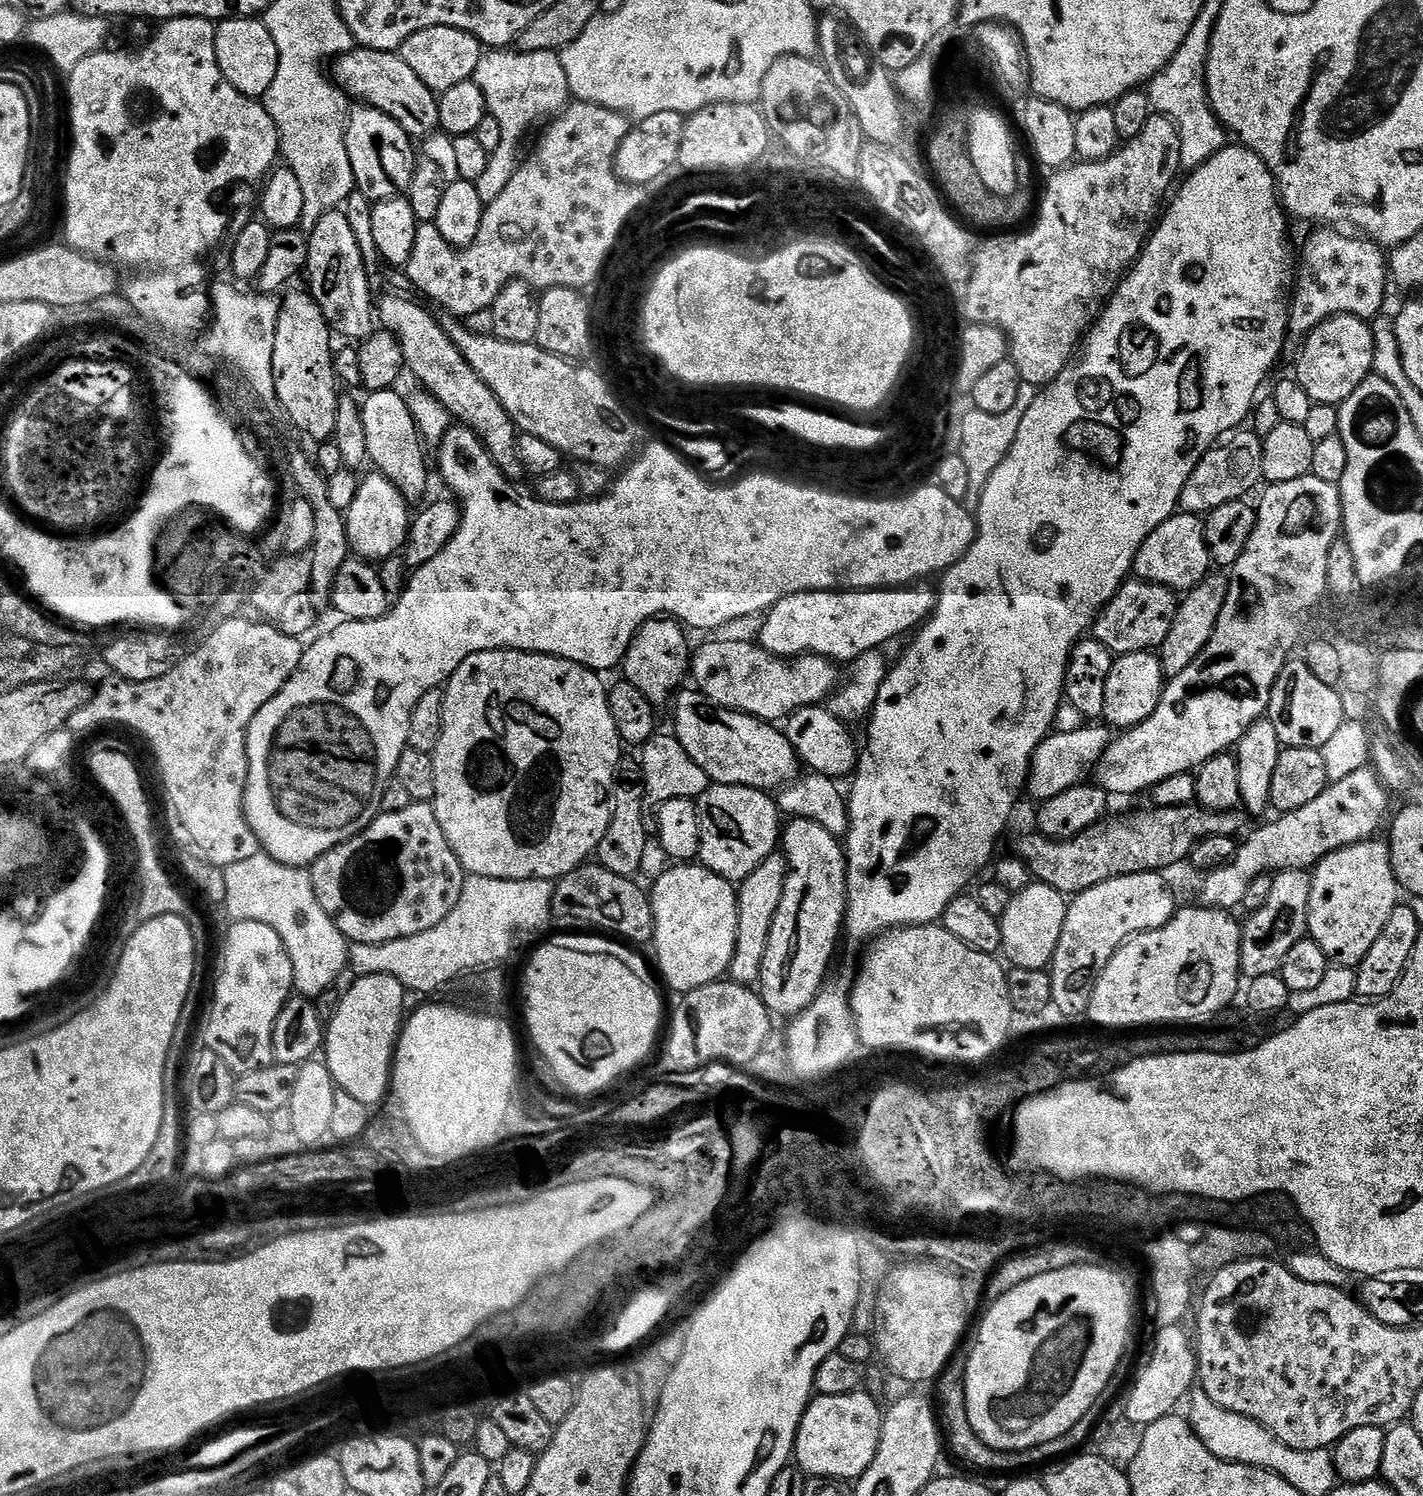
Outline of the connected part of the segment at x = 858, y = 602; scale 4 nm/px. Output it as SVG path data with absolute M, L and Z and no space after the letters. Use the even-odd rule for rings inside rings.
M920 586L891 590L841 589L831 592L799 592L796 595L788 595L759 617L760 630L756 642L770 654L787 660L816 655L838 664L841 662L855 663L865 655L868 649L879 649L882 646L879 644L887 642L886 634L891 630L892 623L904 621L906 627L914 630L928 620L930 611L934 609L935 593L933 589L916 587ZM868 613L872 614L875 619L876 631L866 628Z

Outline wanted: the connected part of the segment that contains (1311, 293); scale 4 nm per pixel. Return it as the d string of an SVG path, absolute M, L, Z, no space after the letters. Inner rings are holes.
M1320 232L1308 244L1304 252L1304 265L1296 276L1296 297L1290 300L1290 308L1296 312L1313 312L1316 318L1327 318L1337 312L1345 312L1351 316L1372 318L1383 309L1386 292L1386 256L1381 245L1368 238L1355 240L1352 236L1339 236L1336 232Z

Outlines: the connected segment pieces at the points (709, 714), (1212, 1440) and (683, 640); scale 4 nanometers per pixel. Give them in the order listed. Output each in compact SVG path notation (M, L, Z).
M696 690L681 691L675 697L675 706L672 720L676 723L676 741L715 783L737 784L772 794L787 788L801 775L802 761L795 746L772 722L763 724L765 721L759 716L747 716L745 712L734 712L730 708L711 707Z
M1196 1396L1196 1408L1192 1408L1192 1420L1196 1420L1196 1434L1200 1441L1212 1451L1219 1460L1262 1466L1274 1472L1287 1471L1286 1455L1288 1449L1264 1424L1242 1416L1239 1412L1216 1410L1212 1416L1214 1401L1211 1396Z
M671 617L653 618L641 624L621 659L620 670L624 672L623 679L637 687L652 707L666 703L669 705L677 693L680 683L676 680L672 659L676 644L685 653L694 649L694 630L685 630L679 621Z

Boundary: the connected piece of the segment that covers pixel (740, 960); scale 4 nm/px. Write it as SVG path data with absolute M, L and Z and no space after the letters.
M775 852L739 883L735 902L737 919L733 929L731 956L728 957L728 964L724 965L725 974L738 974L735 972L758 974L760 972L768 946L770 928L777 910L774 901L779 898L787 873L787 859L781 853Z

